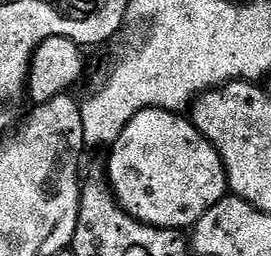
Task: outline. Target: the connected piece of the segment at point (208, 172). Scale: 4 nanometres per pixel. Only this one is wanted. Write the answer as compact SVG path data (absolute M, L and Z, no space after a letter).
M153 107L139 111L108 153L106 178L116 202L131 219L151 227L191 229L230 191L216 146L192 126L191 118L174 111Z

